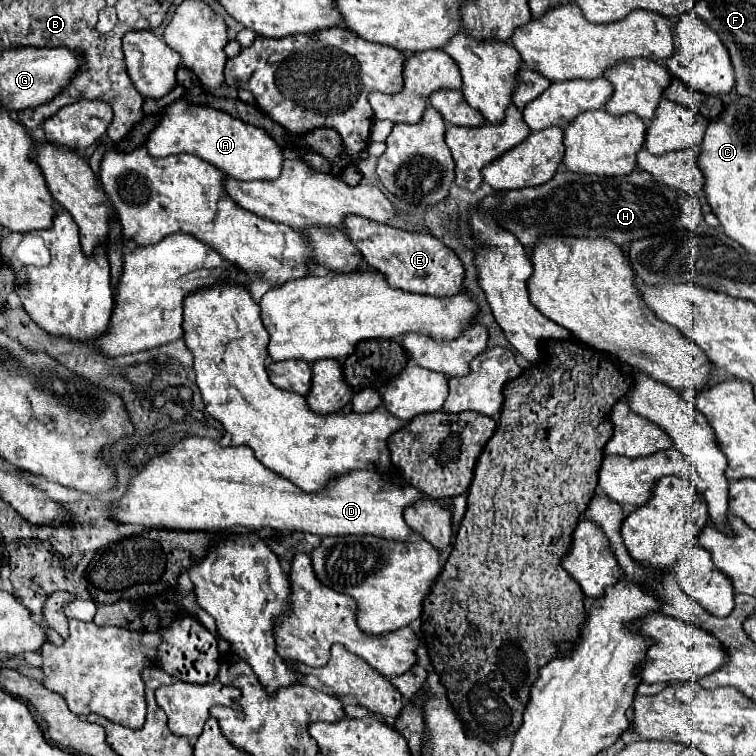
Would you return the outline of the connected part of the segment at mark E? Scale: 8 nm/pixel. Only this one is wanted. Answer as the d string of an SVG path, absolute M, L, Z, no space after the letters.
M349 215L343 221L343 233L347 239L359 249L363 259L377 271L381 271L389 285L399 287L411 293L425 293L433 297L451 297L463 289L465 269L455 253L443 245L443 241L435 239L433 235L411 233L403 229L395 229L385 223L369 221L365 217Z

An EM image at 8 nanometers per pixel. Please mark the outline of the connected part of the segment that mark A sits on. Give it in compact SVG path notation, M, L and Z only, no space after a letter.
M183 99L165 109L159 125L147 137L147 151L153 157L167 157L177 153L199 155L203 161L215 165L233 179L277 179L283 167L283 151L265 129L247 125L225 111L191 105Z

